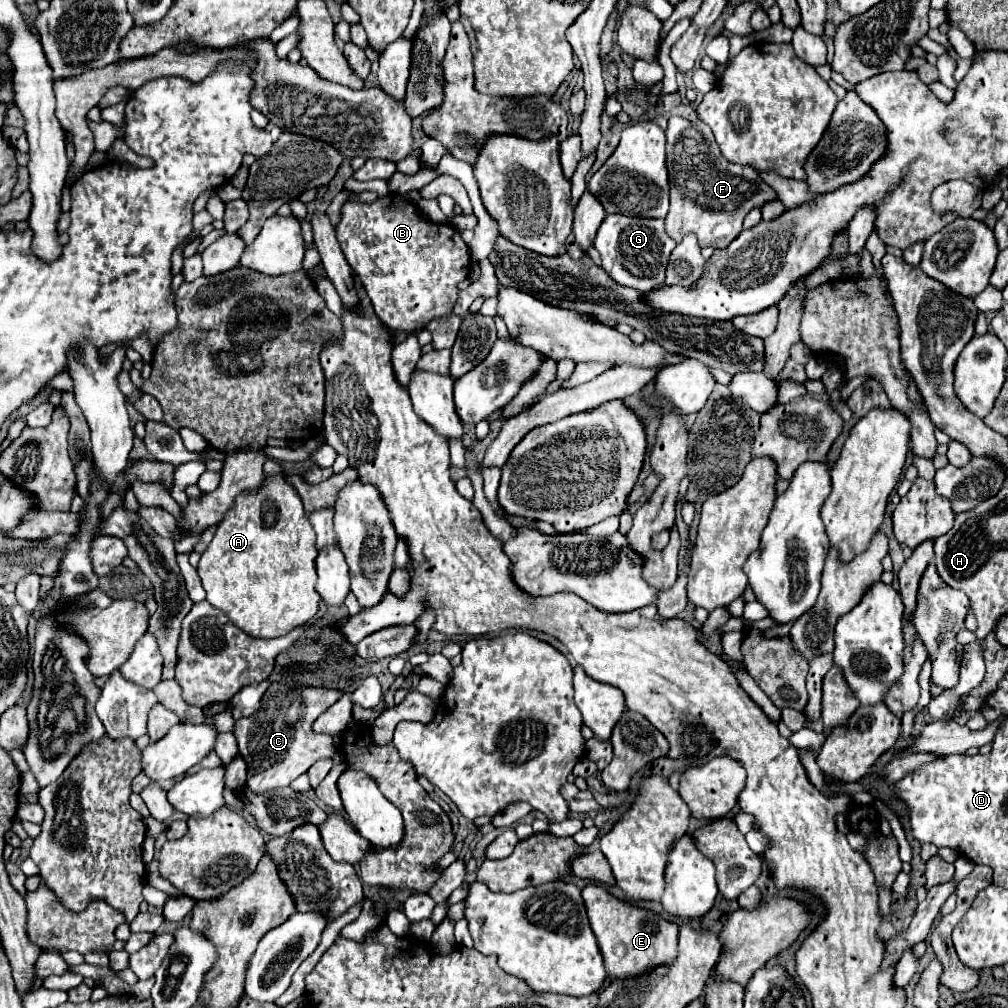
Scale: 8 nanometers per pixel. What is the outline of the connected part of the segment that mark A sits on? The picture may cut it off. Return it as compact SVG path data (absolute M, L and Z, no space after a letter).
M285 473L267 475L259 489L239 493L233 501L233 507L217 523L215 537L203 551L197 567L197 573L207 591L207 601L221 609L245 633L263 639L281 637L291 629L305 625L315 617L321 601L319 593L315 591L315 531L307 519L299 493L285 479Z

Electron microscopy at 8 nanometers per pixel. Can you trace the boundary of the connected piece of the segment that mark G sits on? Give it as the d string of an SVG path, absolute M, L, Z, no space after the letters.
M611 213L611 215L605 215L593 245L601 253L603 269L617 283L647 293L653 287L663 285L665 267L677 243L667 235L663 219L639 219L639 217Z

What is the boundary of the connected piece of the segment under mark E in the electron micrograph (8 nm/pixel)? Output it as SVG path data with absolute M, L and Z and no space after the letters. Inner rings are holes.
M585 885L581 895L585 899L591 929L599 941L605 959L605 969L611 979L637 977L653 965L671 963L671 959L677 957L677 923L671 923L649 909L641 909L631 903L619 901L603 885Z

